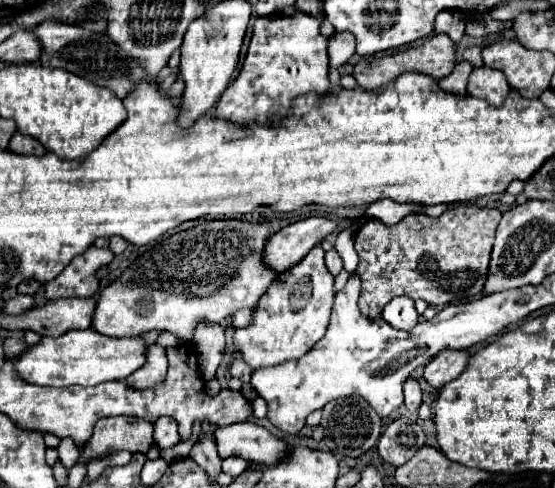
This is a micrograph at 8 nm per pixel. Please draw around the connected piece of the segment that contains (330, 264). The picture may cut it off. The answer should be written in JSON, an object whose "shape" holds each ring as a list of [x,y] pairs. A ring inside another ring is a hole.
{"shape":[[[336,249],[326,251],[326,267],[328,267],[328,271],[332,275],[338,275],[342,271],[342,259],[340,259],[340,255],[338,255]]]}

